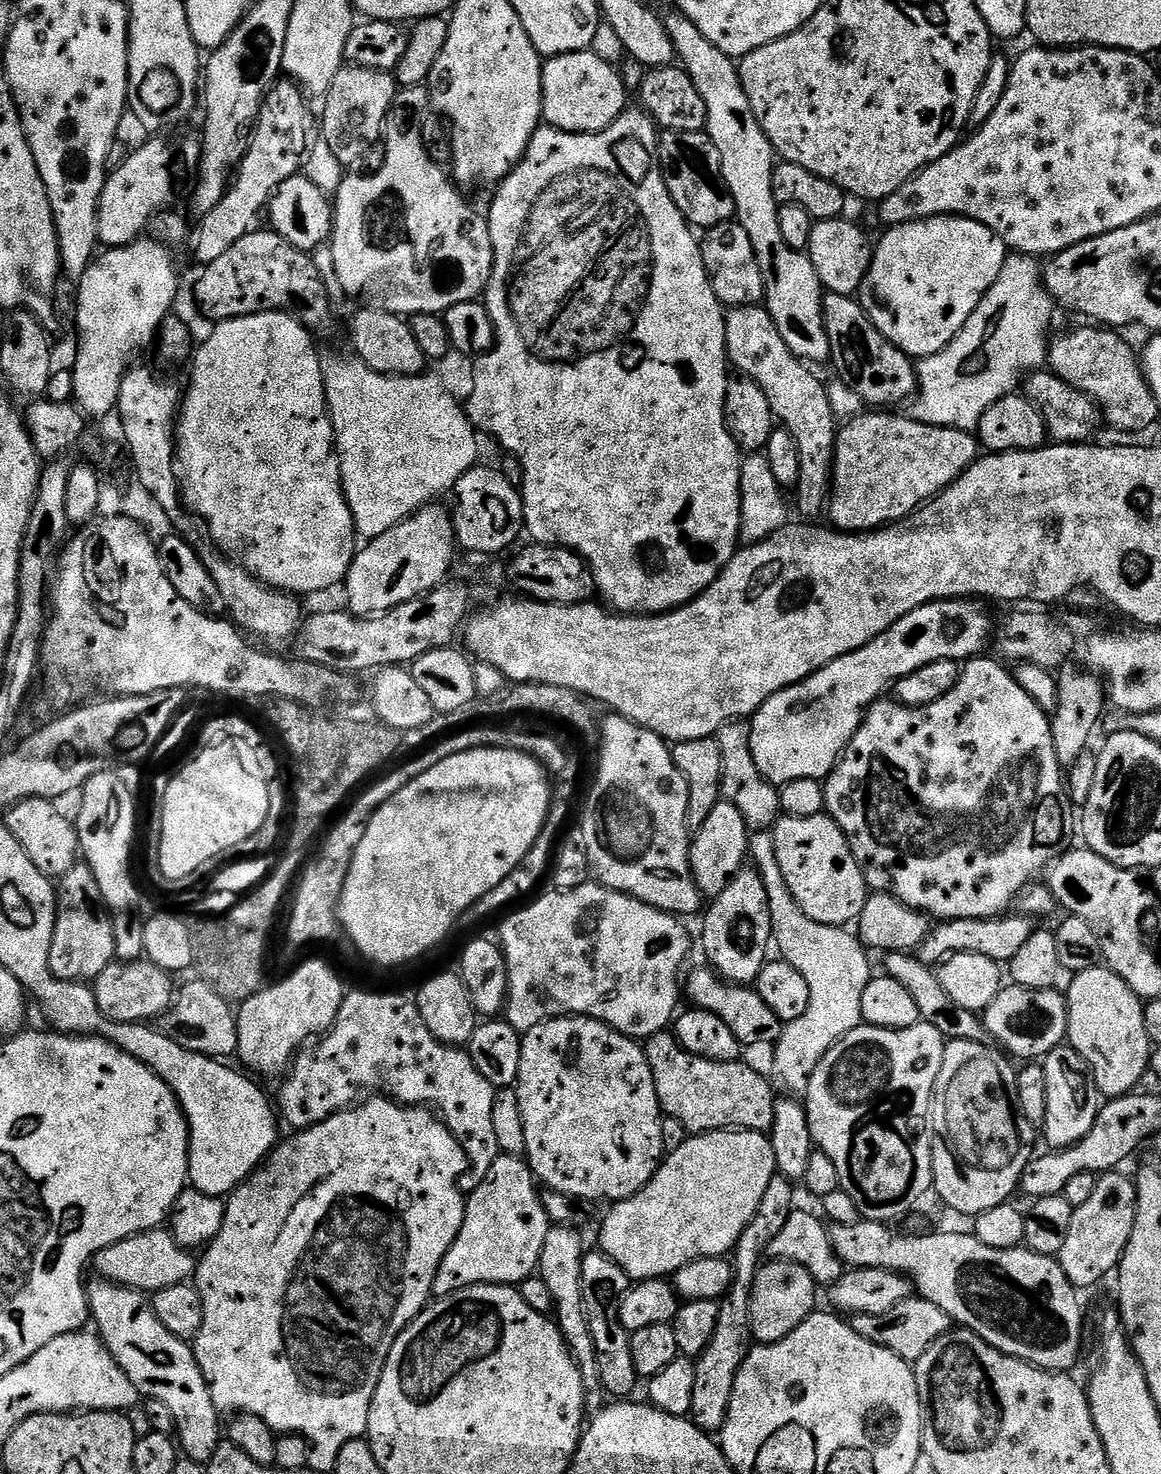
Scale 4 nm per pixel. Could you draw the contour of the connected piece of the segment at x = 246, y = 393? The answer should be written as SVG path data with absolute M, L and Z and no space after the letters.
M263 312L233 320L221 320L213 328L216 329L209 334L208 341L196 352L196 361L192 364L192 377L188 380L188 392L186 388L178 417L174 467L176 477L180 479L183 507L203 521L212 543L221 552L232 558L238 557L241 552L244 555L243 567L269 588L305 598L304 596L312 596L315 592L324 592L335 584L343 585L347 581L352 559L358 551L358 537L354 526L354 514L350 514L350 506L346 502L346 494L340 481L336 435L328 413L324 371L320 365L322 356L321 353L316 353L316 344L312 341L313 333L286 312Z

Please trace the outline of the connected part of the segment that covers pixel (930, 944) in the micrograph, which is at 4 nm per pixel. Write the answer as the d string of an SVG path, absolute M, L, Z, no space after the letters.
M1005 914L999 918L979 920L978 918L962 918L940 922L929 933L918 949L923 964L939 966L954 954L982 954L982 958L990 958L997 962L1007 962L1018 954L1020 947L1029 941L1034 931L1033 921L1025 915Z

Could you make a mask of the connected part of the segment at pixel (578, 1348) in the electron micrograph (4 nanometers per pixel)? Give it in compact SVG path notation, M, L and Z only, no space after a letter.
M549 1227L546 1234L546 1242L542 1242L542 1254L540 1255L540 1267L538 1275L542 1282L550 1290L556 1307L554 1319L560 1332L564 1335L564 1341L568 1344L568 1350L580 1367L580 1373L584 1379L585 1389L595 1389L600 1382L598 1366L596 1365L596 1347L594 1338L588 1329L588 1315L584 1309L582 1298L582 1262L586 1255L584 1240L579 1231L574 1228Z

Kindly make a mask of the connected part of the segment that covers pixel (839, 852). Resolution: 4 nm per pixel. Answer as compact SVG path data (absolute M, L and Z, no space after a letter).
M827 814L810 818L794 818L781 815L775 828L771 829L774 838L774 854L778 858L778 866L782 869L782 878L786 886L790 886L790 894L798 902L798 906L806 916L814 918L814 922L822 922L830 926L848 926L859 921L862 910L866 906L870 889L854 854L850 850L850 842L846 842L846 834Z

